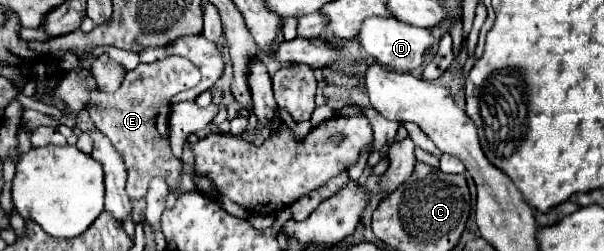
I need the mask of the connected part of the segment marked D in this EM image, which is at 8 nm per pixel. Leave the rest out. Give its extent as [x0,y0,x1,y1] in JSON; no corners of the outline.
[357,18,433,72]

